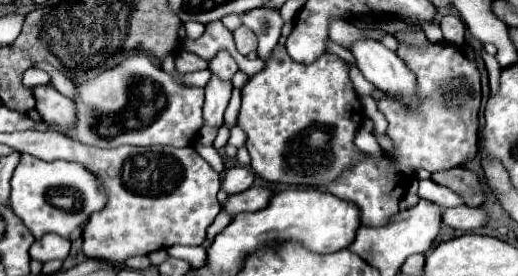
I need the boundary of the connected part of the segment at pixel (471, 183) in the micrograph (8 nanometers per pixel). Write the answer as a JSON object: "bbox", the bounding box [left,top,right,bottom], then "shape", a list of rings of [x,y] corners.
{"bbox":[432,168,484,206],"shape":[[[450,168],[442,172],[434,172],[432,180],[462,196],[466,206],[480,206],[484,200],[478,176],[466,168]]]}

